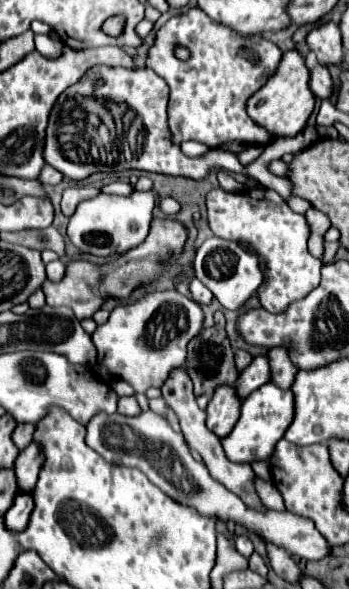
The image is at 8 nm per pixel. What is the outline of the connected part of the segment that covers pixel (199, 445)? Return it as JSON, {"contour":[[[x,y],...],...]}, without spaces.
{"contour":[[[173,370],[173,374],[169,376],[169,380],[165,382],[163,386],[163,400],[167,402],[167,406],[171,406],[175,410],[175,414],[179,416],[179,422],[181,422],[181,432],[189,444],[191,450],[197,450],[209,470],[209,474],[221,482],[227,490],[231,490],[233,494],[237,494],[249,508],[253,510],[267,510],[261,502],[261,498],[257,496],[255,492],[255,486],[253,486],[253,478],[255,472],[251,468],[251,464],[237,464],[237,462],[229,462],[229,458],[225,458],[225,452],[221,448],[221,442],[217,438],[217,434],[213,434],[207,426],[205,426],[205,418],[207,418],[207,412],[201,410],[195,402],[195,394],[193,394],[193,382],[189,378],[187,372],[181,372],[181,370]]]}

